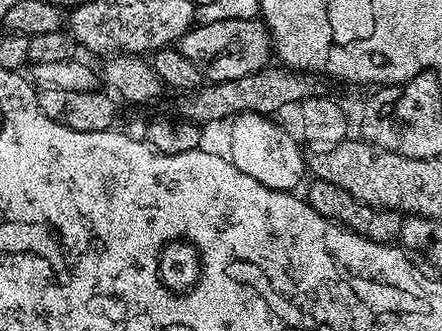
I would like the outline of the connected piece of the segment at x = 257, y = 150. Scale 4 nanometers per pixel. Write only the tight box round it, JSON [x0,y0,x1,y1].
[227,114,307,192]

